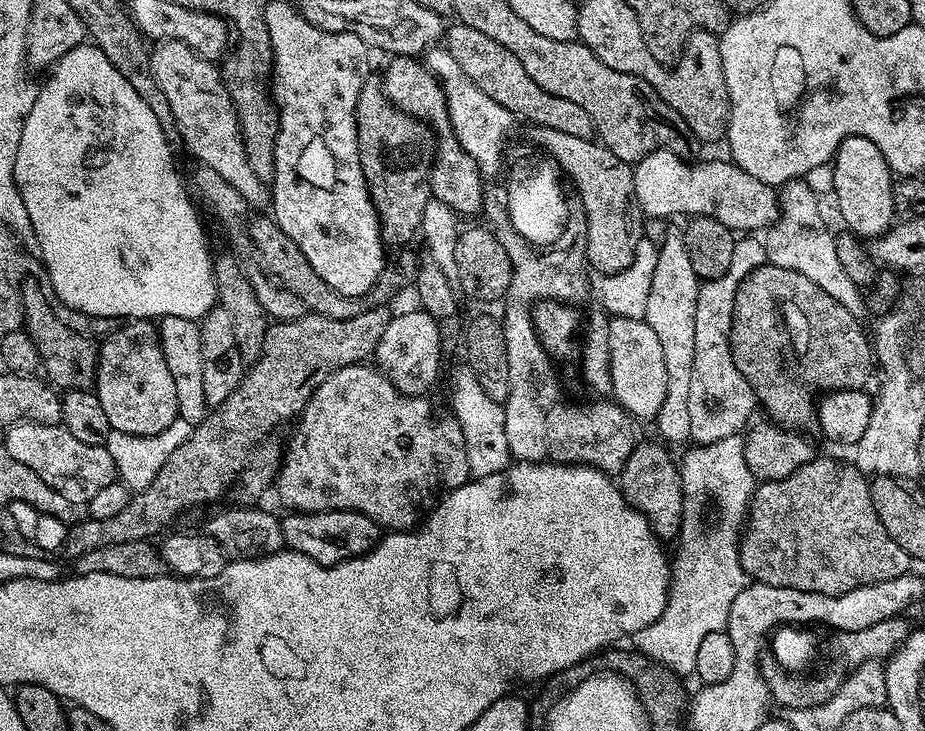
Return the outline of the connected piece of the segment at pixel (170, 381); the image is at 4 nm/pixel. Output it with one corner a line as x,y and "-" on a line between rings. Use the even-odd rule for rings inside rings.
151,319
132,320
125,324
128,324
125,328
117,327
109,336
103,337
99,345
94,391
98,402
102,402
102,410
106,413
106,418
110,418
113,432
153,436
166,430
166,426
170,426
170,422
174,422
179,417
178,390
174,390
174,378
162,354
157,325

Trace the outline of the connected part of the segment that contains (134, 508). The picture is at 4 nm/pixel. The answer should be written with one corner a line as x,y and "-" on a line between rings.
305,314
296,320
269,323
268,333
262,342
262,354
256,359
255,364
245,371
234,394
230,394
226,402
215,405
205,415
204,421
193,427
190,438
186,438
186,442
182,442
182,446
178,446
178,450
174,450
174,454
170,454
170,458
162,462
162,470
154,474
154,482
150,482
150,486
133,494
130,502
126,502
126,507
119,514
114,514
114,518
85,518
75,521
69,527
72,529
64,536
65,554
69,558
75,558
90,554
90,550
99,550
101,546
115,546
117,542
152,540
156,535
159,537
165,531
163,528
171,520
178,519
183,512
218,499
231,486
232,479
235,476
237,479
243,473
249,463
248,455
251,454
252,447
254,452
257,445
268,438
263,436
270,435
279,424
284,424
287,420
295,421
308,405
314,389
322,386
322,382
326,382
330,374
365,359
364,351
367,348
369,351
374,344
372,319
371,315
335,320
315,314

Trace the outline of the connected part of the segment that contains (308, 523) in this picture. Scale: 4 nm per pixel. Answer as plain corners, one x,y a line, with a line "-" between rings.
330,510
329,512
289,511
280,521
284,548
289,552
301,552
306,558
314,558
322,566
337,564
355,556
366,554
382,535
381,525
373,522
366,514
350,510

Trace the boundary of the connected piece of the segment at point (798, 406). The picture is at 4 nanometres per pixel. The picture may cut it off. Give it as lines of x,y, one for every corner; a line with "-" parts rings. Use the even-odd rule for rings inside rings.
770,263
760,264
753,270
747,278
738,286
738,294
734,298
734,314
732,315
732,325
728,331
728,341
730,342
730,350
734,358
734,366
738,366
738,370
742,374
742,378
746,378
746,382
750,382
750,386
756,395
756,403
761,409
765,408
767,419
771,423
779,424
780,427
789,430
804,430
808,423
817,419
817,405
812,400
812,392
808,389
808,384
812,388
821,388
821,393
830,393
836,391
846,391
848,389
863,389
864,383
868,380
868,375
874,370
874,348
870,343
870,336
864,333
864,328
860,325
861,321
854,314
850,314
850,310
846,310
846,306
842,306
842,302
836,302
830,294
826,294
826,290
822,290
822,286
810,282
810,278
798,274
798,270
786,270
782,266
774,266

